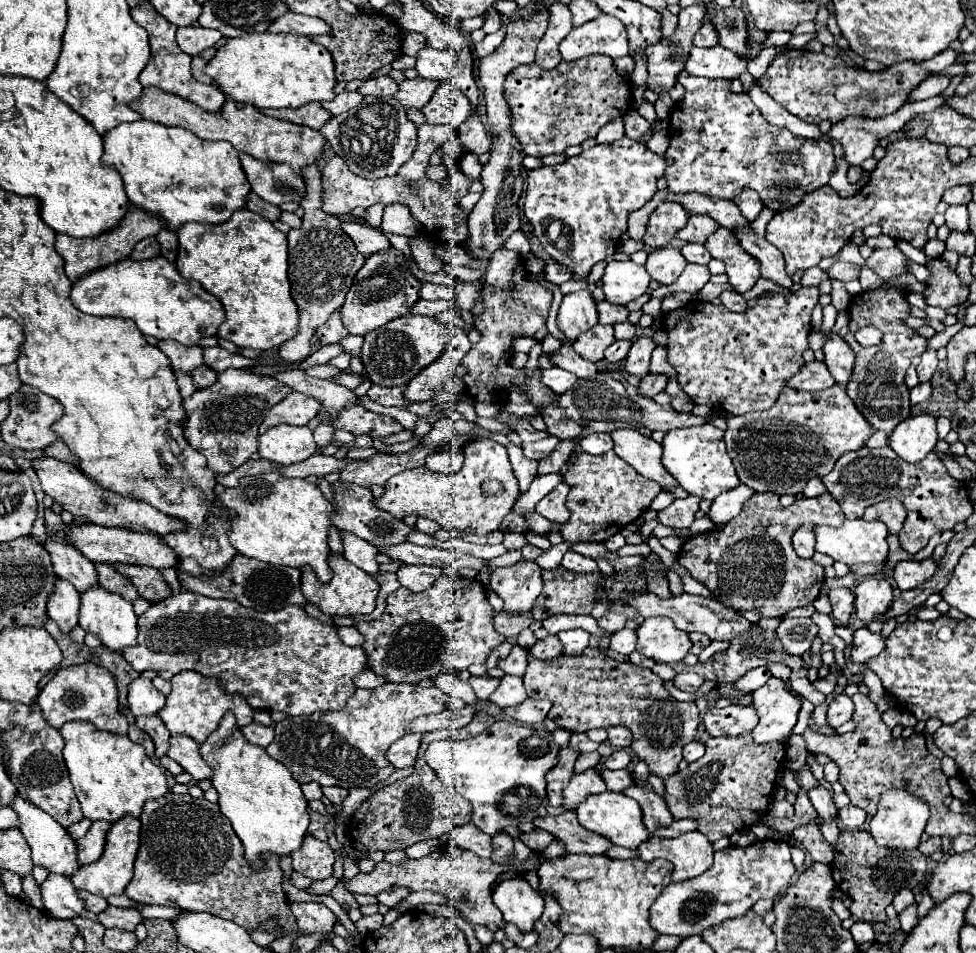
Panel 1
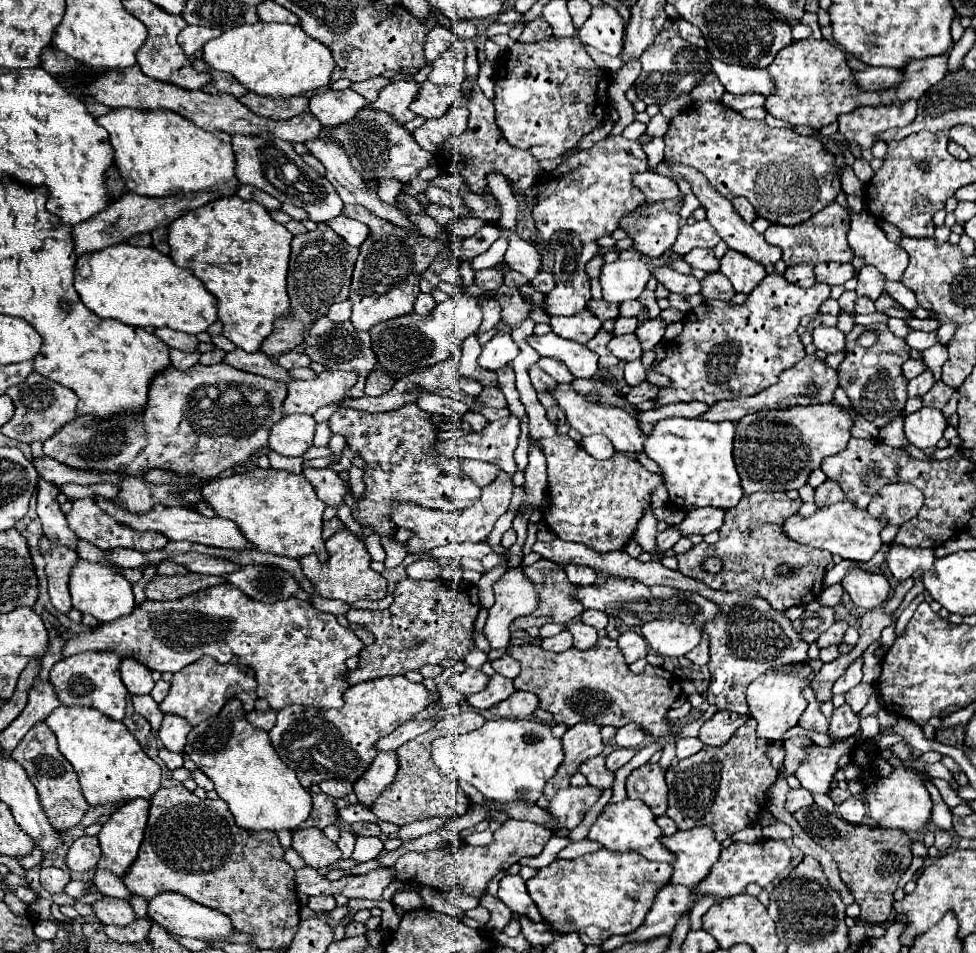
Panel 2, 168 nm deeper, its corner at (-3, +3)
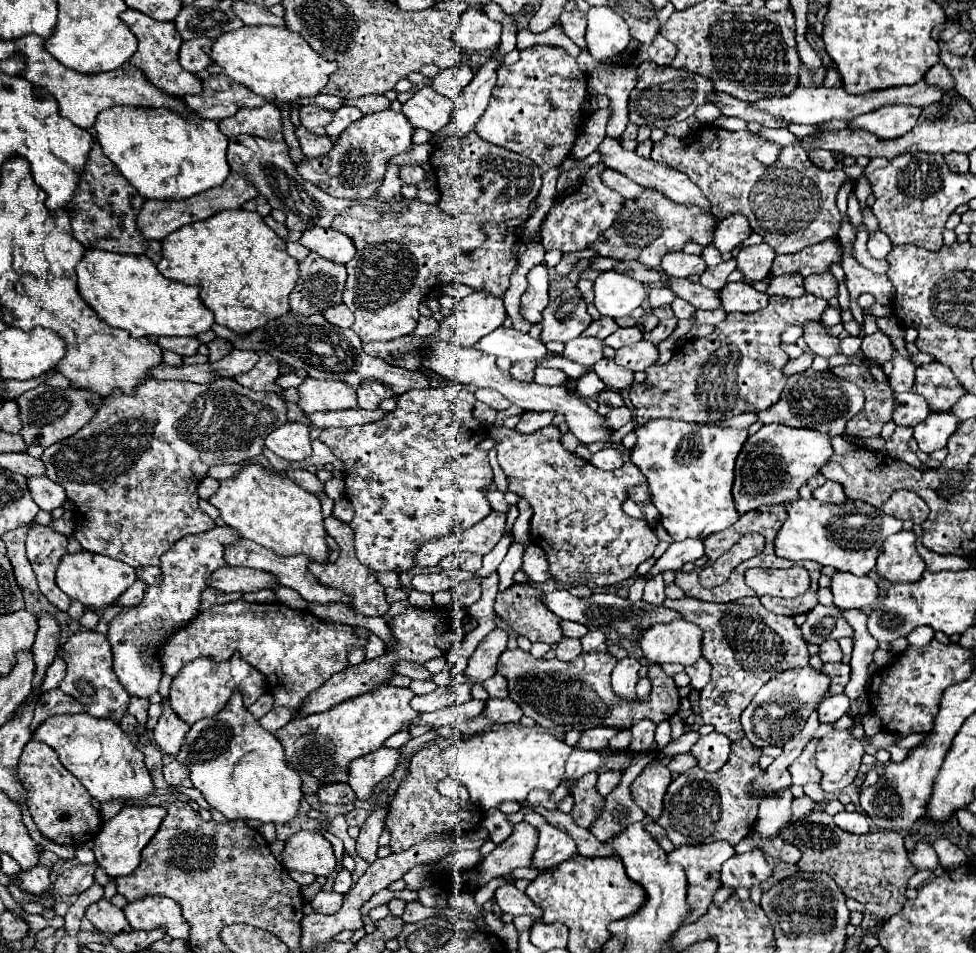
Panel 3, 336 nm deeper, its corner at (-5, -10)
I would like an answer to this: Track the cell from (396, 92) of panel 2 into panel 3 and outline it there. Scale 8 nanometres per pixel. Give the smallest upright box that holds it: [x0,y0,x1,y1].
[298,108,414,200]

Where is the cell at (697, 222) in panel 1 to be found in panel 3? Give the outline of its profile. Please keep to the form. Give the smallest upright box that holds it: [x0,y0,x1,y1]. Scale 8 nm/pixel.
[660,252,706,278]

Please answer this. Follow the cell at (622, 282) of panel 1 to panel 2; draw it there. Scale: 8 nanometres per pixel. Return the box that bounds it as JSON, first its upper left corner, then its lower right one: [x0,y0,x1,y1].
[600,261,650,303]

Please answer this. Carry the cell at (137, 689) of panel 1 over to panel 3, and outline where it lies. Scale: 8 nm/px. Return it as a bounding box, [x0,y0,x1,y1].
[108,526,236,698]

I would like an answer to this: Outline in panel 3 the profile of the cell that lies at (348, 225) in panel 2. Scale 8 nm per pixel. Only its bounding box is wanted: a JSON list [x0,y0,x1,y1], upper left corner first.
[300,228,356,264]

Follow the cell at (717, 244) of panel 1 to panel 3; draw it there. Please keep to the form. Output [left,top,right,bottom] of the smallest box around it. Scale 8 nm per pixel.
[720,282,768,312]

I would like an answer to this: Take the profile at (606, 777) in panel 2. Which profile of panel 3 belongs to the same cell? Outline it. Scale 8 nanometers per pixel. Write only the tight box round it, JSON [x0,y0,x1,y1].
[566,750,602,780]

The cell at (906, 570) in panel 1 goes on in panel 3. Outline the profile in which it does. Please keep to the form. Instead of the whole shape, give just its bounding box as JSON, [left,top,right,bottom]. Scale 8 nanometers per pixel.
[878,532,926,584]

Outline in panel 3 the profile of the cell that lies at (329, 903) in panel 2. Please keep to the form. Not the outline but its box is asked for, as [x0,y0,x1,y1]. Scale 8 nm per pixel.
[312,892,342,914]

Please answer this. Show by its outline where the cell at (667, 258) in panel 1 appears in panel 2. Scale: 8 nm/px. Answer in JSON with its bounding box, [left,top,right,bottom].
[654,263,700,297]

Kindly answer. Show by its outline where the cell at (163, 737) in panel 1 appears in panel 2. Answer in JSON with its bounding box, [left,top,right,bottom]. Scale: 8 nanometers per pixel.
[132,695,162,733]

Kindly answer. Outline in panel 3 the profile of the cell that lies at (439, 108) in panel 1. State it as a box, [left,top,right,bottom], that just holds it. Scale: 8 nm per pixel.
[402,86,454,132]

